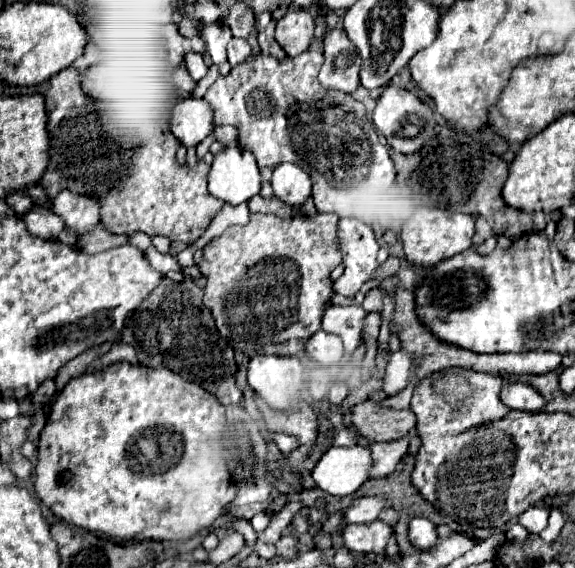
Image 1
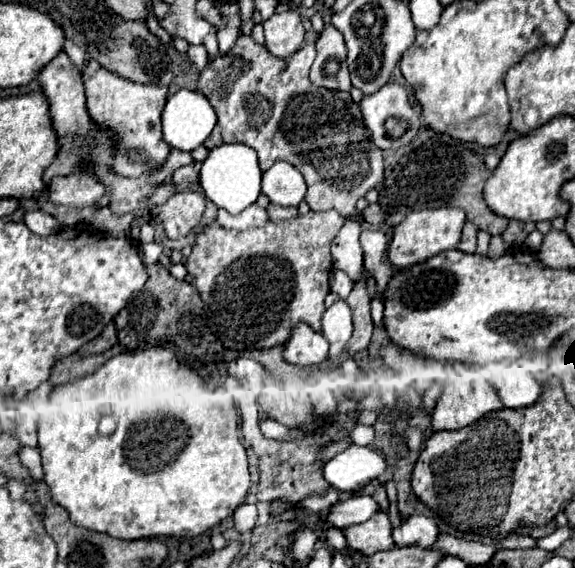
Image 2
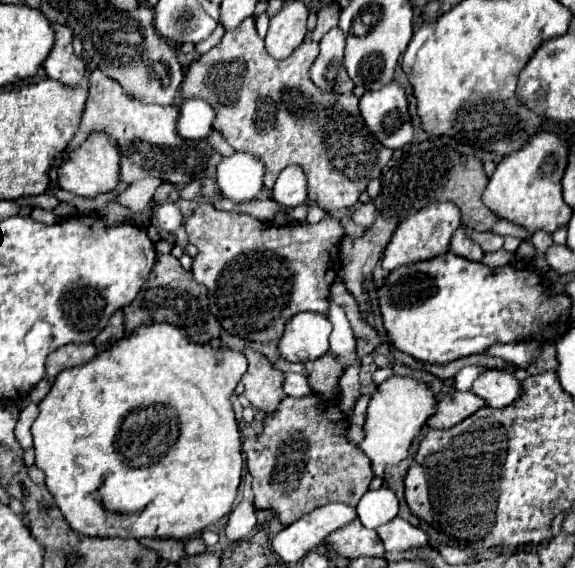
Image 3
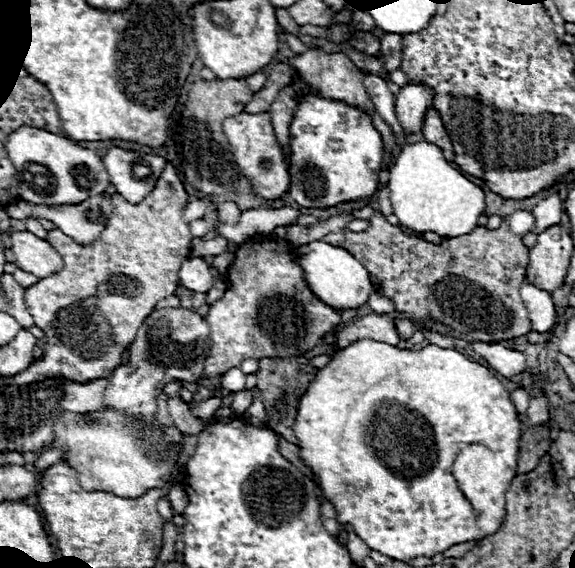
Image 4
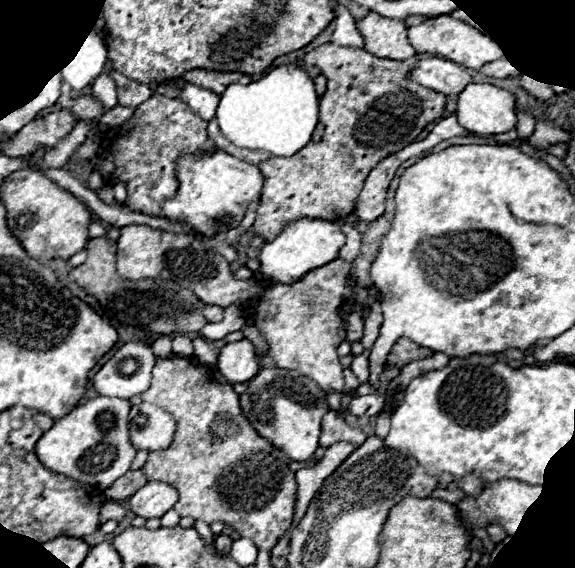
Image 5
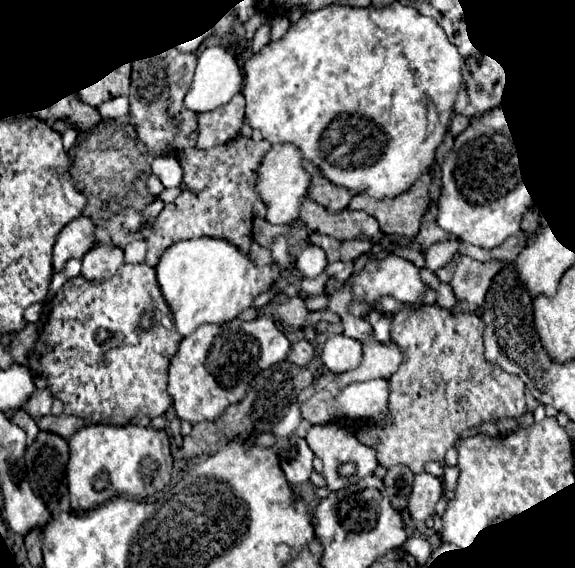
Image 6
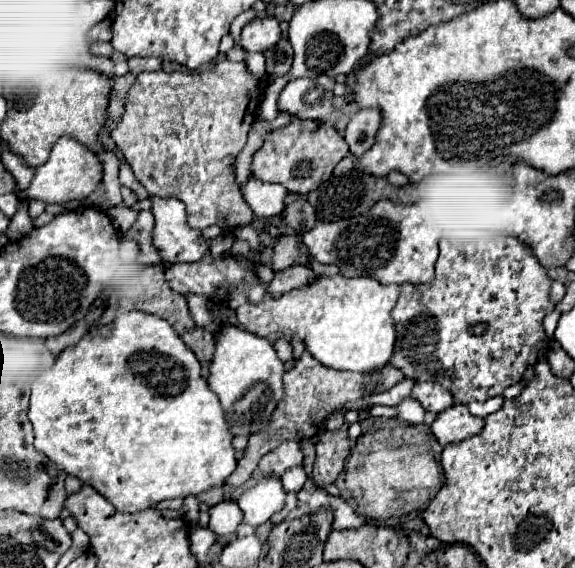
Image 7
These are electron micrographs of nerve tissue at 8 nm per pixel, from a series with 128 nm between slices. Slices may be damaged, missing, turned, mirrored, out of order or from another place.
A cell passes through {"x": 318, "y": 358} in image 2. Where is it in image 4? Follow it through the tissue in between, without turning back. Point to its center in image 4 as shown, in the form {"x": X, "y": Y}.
{"x": 334, "y": 273}

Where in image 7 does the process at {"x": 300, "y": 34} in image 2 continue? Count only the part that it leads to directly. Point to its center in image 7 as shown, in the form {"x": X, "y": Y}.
{"x": 260, "y": 35}

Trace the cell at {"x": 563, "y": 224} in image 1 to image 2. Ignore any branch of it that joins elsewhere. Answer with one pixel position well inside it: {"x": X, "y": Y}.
{"x": 558, "y": 251}

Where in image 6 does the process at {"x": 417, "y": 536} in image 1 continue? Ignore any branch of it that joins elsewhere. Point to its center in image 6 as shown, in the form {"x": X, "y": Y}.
{"x": 113, "y": 107}

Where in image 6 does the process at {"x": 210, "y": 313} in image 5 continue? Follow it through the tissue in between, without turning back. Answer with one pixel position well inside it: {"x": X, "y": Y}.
{"x": 300, "y": 353}

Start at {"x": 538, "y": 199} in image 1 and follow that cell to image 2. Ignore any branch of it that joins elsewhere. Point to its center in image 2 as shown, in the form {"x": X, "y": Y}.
{"x": 527, "y": 188}

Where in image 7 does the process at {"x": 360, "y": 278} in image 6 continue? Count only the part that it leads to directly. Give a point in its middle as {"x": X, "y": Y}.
{"x": 178, "y": 243}

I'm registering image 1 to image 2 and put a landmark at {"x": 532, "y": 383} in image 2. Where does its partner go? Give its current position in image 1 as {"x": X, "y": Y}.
{"x": 526, "y": 387}

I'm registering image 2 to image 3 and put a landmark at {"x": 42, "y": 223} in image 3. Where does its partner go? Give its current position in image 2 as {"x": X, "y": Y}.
{"x": 36, "y": 224}

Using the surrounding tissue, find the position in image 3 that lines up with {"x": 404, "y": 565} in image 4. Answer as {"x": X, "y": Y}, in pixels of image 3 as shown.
{"x": 25, "y": 437}

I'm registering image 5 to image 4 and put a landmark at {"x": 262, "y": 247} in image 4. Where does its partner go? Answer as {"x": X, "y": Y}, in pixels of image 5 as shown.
{"x": 243, "y": 290}

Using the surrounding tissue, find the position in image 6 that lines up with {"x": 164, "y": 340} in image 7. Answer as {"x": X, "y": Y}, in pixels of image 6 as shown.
{"x": 370, "y": 176}

